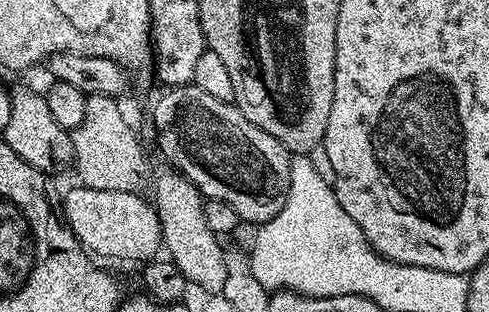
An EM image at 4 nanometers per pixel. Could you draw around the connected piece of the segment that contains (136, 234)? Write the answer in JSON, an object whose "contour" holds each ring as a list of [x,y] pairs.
{"contour":[[[78,186],[66,194],[62,215],[90,214],[90,242],[85,244],[95,257],[114,258],[142,262],[153,261],[163,247],[161,222],[155,205],[142,194],[111,192],[107,189],[92,189]]]}

